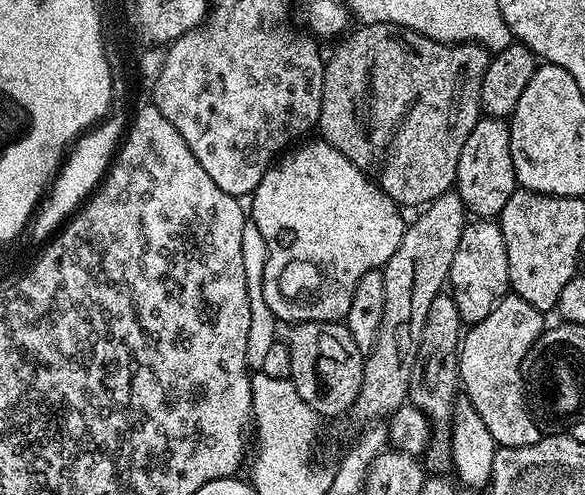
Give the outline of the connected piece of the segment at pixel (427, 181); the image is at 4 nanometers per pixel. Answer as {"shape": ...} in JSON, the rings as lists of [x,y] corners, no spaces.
{"shape":[[[369,23],[358,26],[358,30],[352,31],[341,41],[343,42],[326,60],[323,77],[323,101],[321,102],[321,122],[319,124],[320,138],[329,143],[347,161],[351,161],[369,179],[372,179],[381,192],[391,197],[402,208],[417,207],[424,208],[443,193],[454,190],[457,181],[457,166],[459,165],[459,153],[463,153],[463,144],[467,137],[471,137],[471,129],[475,129],[477,120],[482,118],[483,112],[480,103],[480,89],[483,77],[490,63],[490,52],[477,43],[441,43],[418,31],[408,30],[405,27],[395,26],[394,23]]]}

